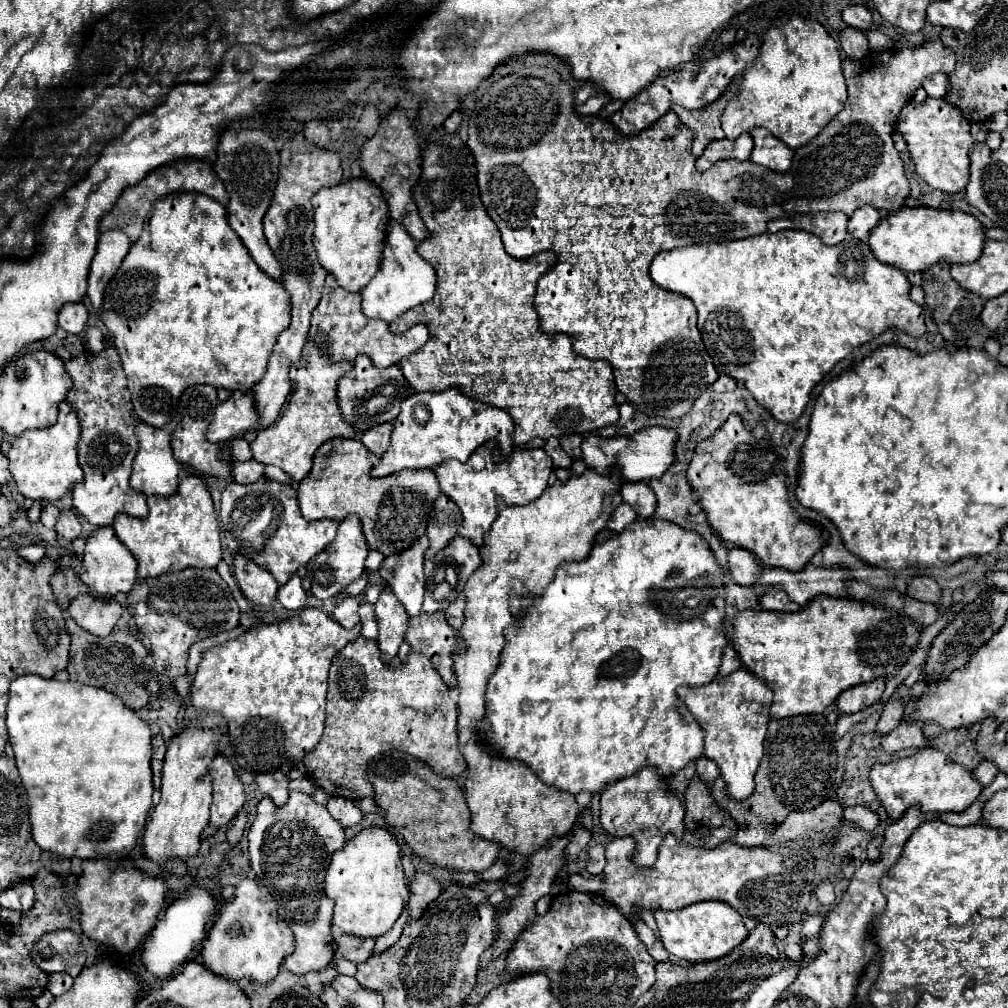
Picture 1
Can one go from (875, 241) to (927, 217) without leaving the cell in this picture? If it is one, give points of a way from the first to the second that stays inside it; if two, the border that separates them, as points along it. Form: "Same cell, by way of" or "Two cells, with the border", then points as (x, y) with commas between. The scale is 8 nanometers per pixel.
Same cell, by way of (892, 235), (915, 236), (929, 221)

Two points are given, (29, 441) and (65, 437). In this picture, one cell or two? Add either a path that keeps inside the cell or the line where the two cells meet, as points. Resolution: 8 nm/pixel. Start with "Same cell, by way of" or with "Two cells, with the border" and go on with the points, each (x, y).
Same cell, by way of (48, 442)

